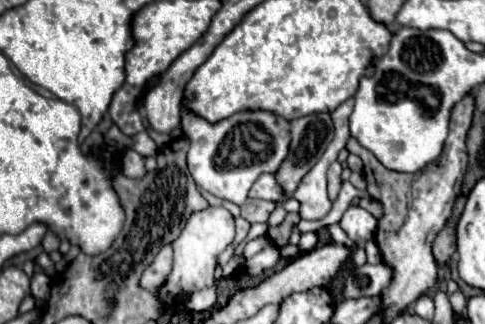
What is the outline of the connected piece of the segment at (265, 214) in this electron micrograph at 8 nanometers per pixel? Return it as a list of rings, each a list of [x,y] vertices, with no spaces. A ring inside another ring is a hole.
[[[247,199],[241,205],[241,217],[247,219],[251,225],[253,223],[267,223],[269,215],[275,211],[277,203],[275,201],[263,201],[263,199]]]

